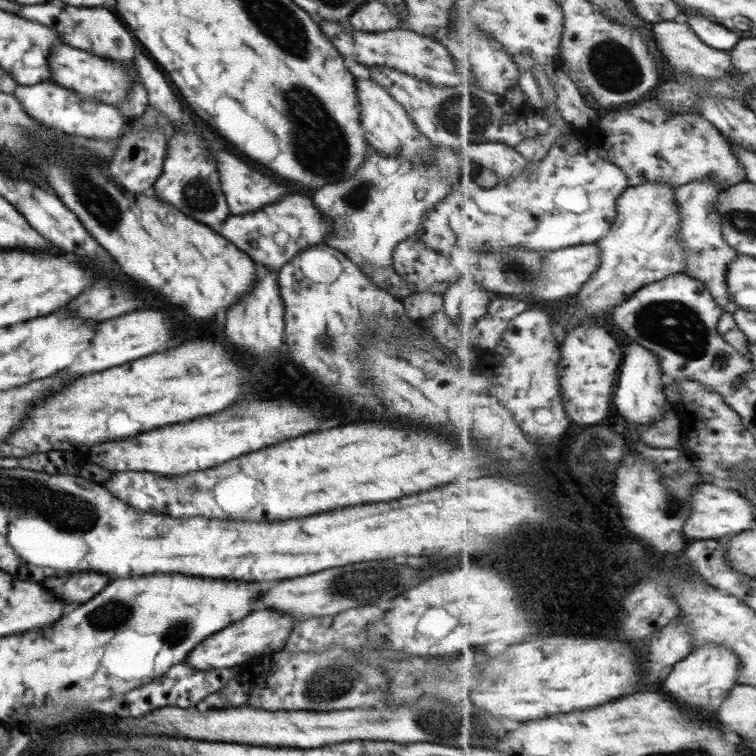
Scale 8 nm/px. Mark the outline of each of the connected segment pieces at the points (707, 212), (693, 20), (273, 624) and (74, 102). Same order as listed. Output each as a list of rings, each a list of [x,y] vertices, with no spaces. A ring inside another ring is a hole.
[[[705,178],[676,188],[676,203],[679,204],[683,224],[680,226],[680,244],[688,256],[685,273],[705,282],[709,292],[716,297],[720,306],[725,308],[731,301],[729,295],[728,272],[731,264],[741,255],[736,248],[725,240],[723,220],[716,209],[716,200],[731,186],[726,186],[718,180]]]
[[[701,10],[682,18],[691,25],[691,28],[701,37],[701,40],[705,41],[705,44],[713,48],[731,52],[732,48],[742,39],[736,32],[725,28],[725,25],[705,16]]]
[[[259,610],[251,612],[243,620],[237,620],[229,626],[225,626],[221,632],[208,636],[205,640],[200,640],[184,658],[184,662],[195,670],[211,670],[217,668],[229,668],[239,662],[252,662],[259,654],[268,654],[283,649],[285,639],[289,634],[289,628],[295,626],[292,618],[279,612],[271,610]]]
[[[50,81],[32,85],[17,85],[11,93],[32,119],[43,126],[57,128],[69,135],[113,139],[126,131],[125,128],[129,121],[115,106],[103,104],[97,100],[89,100],[89,98],[81,98],[81,96],[77,96],[76,92],[61,88]]]

